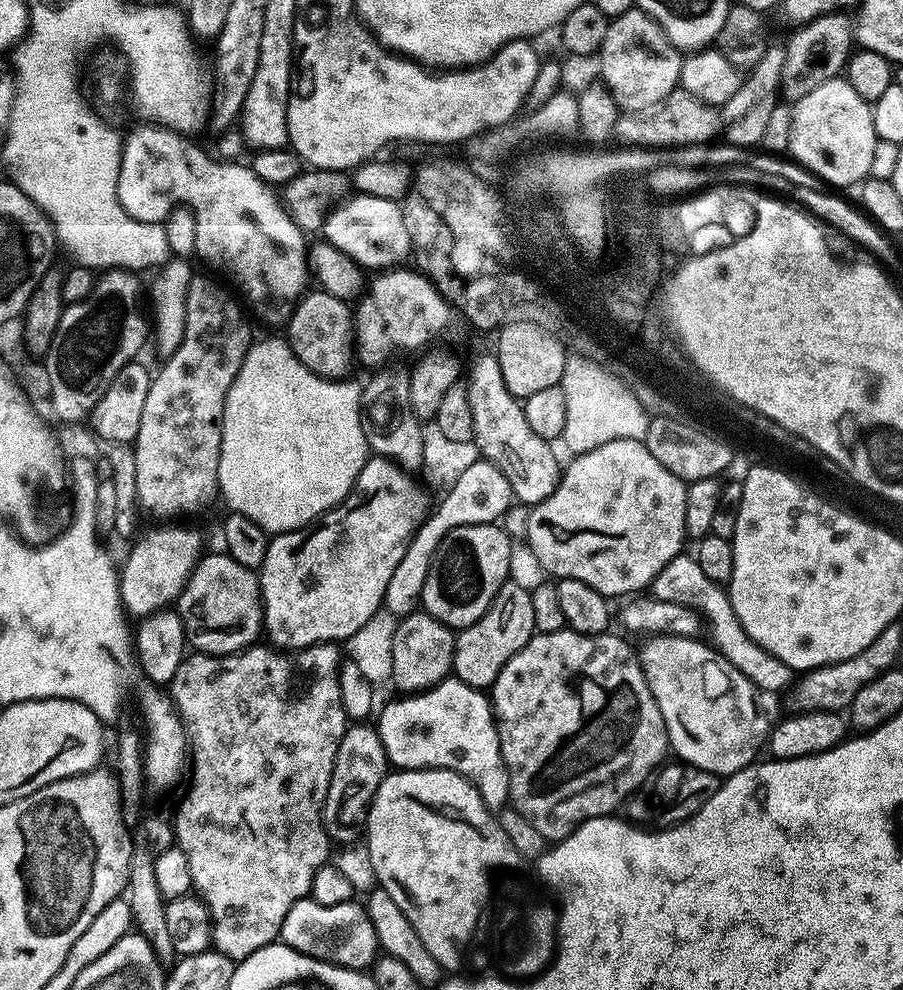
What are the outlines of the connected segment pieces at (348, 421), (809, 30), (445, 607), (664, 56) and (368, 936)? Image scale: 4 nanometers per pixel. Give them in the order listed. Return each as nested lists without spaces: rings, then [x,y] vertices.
[[[257,339],[248,347],[246,358],[230,386],[230,390],[224,399],[224,421],[220,429],[222,430],[222,446],[220,447],[220,461],[218,462],[218,485],[219,495],[224,496],[224,500],[229,504],[232,512],[242,514],[250,518],[264,532],[269,534],[279,534],[282,532],[299,533],[309,526],[315,525],[320,517],[326,512],[331,512],[336,505],[352,493],[352,488],[356,484],[358,474],[362,466],[367,462],[370,455],[367,444],[367,436],[364,433],[364,418],[362,415],[362,388],[359,384],[351,384],[351,379],[327,380],[314,370],[307,368],[304,363],[297,358],[294,350],[289,346],[287,339],[280,340],[260,340]]]
[[[844,11],[819,16],[810,23],[799,25],[785,43],[785,65],[782,68],[781,95],[788,102],[801,100],[823,82],[835,79],[847,65],[854,50],[855,19]]]
[[[499,523],[475,524],[450,530],[450,534],[446,534],[446,538],[438,546],[430,570],[426,574],[426,586],[420,595],[423,611],[438,618],[438,622],[453,630],[478,622],[478,618],[482,618],[482,614],[486,614],[486,610],[492,606],[494,594],[498,594],[501,586],[509,580],[512,545],[513,541]]]
[[[640,8],[609,19],[606,38],[598,53],[602,83],[614,94],[614,102],[621,110],[644,110],[654,102],[662,102],[680,83],[684,56],[666,38],[662,26]]]
[[[311,898],[294,902],[294,906],[286,910],[279,943],[290,946],[310,958],[357,970],[371,969],[380,946],[363,903],[347,900],[338,906],[322,906]]]

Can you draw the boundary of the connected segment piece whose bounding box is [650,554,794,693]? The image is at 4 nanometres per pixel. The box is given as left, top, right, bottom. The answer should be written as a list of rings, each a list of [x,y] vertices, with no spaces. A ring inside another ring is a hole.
[[[681,554],[666,562],[666,566],[662,566],[662,570],[652,580],[650,592],[662,602],[674,602],[696,609],[706,625],[706,632],[708,628],[709,634],[712,635],[712,647],[721,652],[735,668],[742,670],[742,674],[746,674],[746,678],[750,678],[752,685],[761,693],[780,692],[783,688],[788,690],[793,687],[792,668],[786,666],[786,662],[774,658],[774,654],[762,650],[762,646],[758,646],[758,642],[754,642],[750,634],[742,630],[742,622],[738,622],[738,614],[734,614],[734,606],[727,591],[710,578],[706,578],[706,574],[702,574],[702,566],[698,566],[695,555]]]

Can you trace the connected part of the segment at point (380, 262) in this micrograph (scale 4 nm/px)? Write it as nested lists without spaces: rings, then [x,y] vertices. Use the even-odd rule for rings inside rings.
[[[352,194],[347,198],[339,201],[329,211],[328,216],[324,219],[322,236],[327,243],[332,244],[342,254],[346,254],[355,264],[359,264],[365,270],[391,270],[401,267],[405,263],[404,259],[413,255],[412,234],[408,228],[408,223],[404,217],[404,209],[395,200],[386,198],[365,196],[361,194]]]

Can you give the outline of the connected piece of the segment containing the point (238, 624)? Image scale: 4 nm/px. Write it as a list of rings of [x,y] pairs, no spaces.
[[[223,551],[201,555],[196,561],[194,570],[180,591],[178,611],[180,621],[184,624],[184,638],[192,644],[197,653],[206,656],[229,656],[232,652],[242,652],[245,648],[253,647],[256,640],[262,636],[264,627],[264,604],[260,601],[260,577],[253,569],[242,566],[234,557]]]

